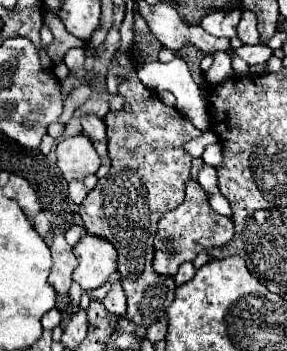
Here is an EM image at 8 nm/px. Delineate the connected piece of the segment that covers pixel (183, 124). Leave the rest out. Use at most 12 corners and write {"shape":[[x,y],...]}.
{"shape":[[137,69],[107,113],[111,171],[79,207],[117,249],[127,319],[175,299],[151,269],[201,131]]}

